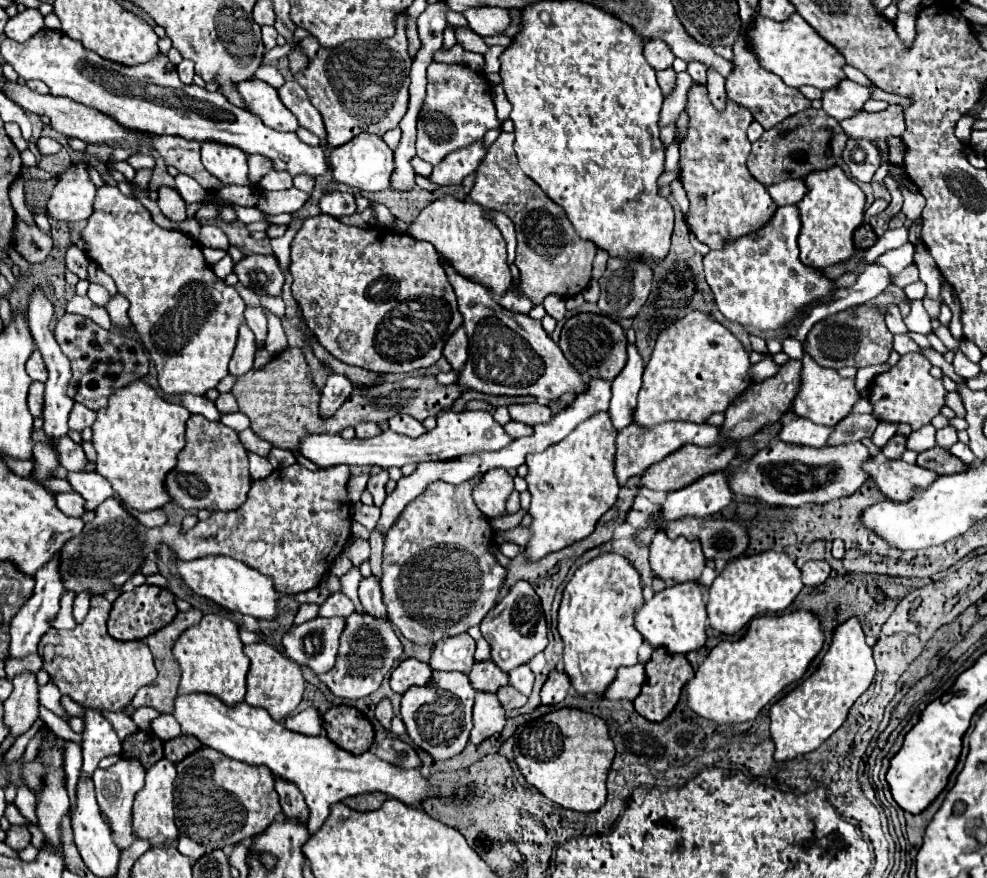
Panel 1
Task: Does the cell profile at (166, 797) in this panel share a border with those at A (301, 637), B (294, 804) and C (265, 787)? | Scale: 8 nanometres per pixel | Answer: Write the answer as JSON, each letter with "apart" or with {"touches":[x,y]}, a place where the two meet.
{"A":"apart","B":"apart","C":{"touches":[173,801]}}

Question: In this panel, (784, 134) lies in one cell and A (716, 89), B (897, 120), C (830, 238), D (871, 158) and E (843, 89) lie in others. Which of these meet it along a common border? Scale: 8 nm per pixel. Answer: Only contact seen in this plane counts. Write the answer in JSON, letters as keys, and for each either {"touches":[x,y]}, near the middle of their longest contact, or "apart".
{"A":"apart","B":{"touches":[843,129]},"C":{"touches":[820,169]},"D":{"touches":[843,148]},"E":{"touches":[830,115]}}

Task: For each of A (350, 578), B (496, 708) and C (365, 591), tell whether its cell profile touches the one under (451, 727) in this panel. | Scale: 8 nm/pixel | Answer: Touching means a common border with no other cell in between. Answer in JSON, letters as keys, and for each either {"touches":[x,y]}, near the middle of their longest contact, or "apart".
{"A":"apart","B":{"touches":[472,715]},"C":"apart"}

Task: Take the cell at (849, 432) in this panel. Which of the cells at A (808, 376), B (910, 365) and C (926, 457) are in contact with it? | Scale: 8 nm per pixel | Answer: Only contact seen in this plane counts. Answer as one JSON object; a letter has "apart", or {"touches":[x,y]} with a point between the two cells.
{"A":{"touches":[843,418]},"B":{"touches":[874,416]},"C":"apart"}

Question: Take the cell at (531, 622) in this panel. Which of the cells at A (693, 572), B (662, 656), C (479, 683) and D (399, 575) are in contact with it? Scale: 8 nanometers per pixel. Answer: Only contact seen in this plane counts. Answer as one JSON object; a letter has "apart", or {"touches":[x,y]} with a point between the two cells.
{"A":"apart","B":"apart","C":{"touches":[498,666]},"D":{"touches":[487,612]}}

